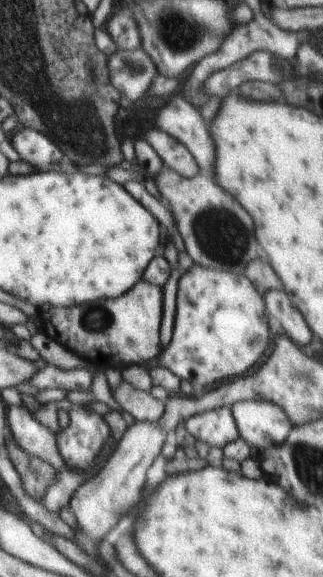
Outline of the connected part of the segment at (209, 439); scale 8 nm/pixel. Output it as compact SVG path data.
M228 407L194 414L187 418L184 424L195 440L207 446L223 448L238 438L238 428Z

